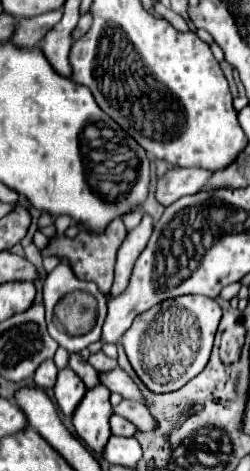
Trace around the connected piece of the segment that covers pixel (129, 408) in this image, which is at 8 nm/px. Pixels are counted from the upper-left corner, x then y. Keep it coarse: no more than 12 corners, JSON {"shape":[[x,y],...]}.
{"shape":[[122,399],[114,413],[142,431],[156,427],[142,403]]}

